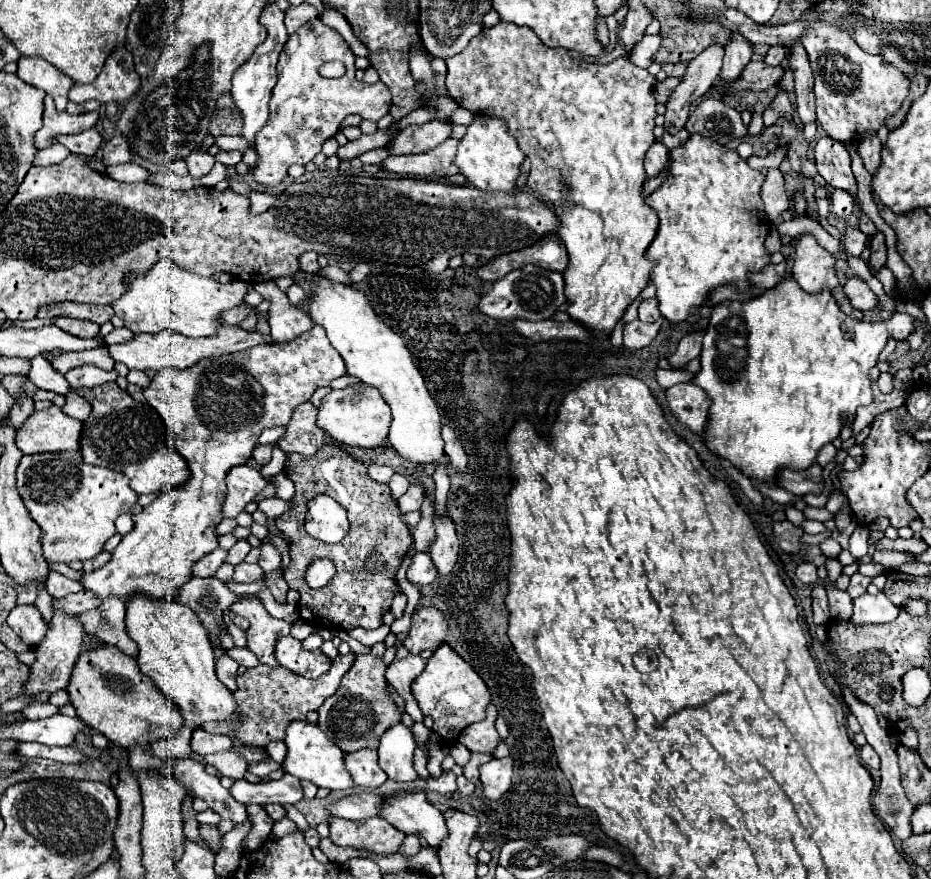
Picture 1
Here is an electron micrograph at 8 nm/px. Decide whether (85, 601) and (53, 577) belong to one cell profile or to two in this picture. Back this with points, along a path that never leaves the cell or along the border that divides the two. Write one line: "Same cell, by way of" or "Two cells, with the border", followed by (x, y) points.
Two cells, with the border (53, 599), (60, 599), (64, 596), (67, 596), (68, 594), (80, 592), (80, 590), (83, 589)

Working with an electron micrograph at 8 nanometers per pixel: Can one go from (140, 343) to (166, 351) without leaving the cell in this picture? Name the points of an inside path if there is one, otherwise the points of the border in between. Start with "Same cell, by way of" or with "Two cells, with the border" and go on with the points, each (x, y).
Same cell, by way of (151, 352)

